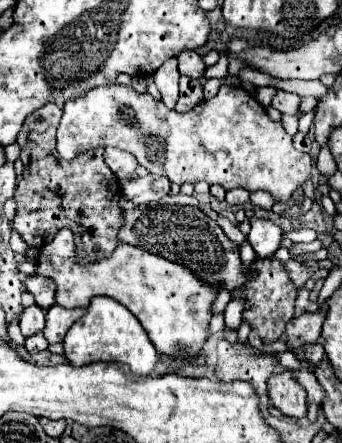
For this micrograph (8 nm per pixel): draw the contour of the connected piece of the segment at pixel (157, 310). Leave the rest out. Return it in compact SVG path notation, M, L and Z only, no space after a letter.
M63 229L55 239L41 247L37 257L37 273L57 283L57 303L67 309L87 309L95 295L105 295L125 305L143 325L157 353L163 357L199 357L209 337L211 305L219 293L219 285L205 283L191 269L171 263L159 255L119 243L111 257L93 265L79 267L75 263L75 245L71 231Z

